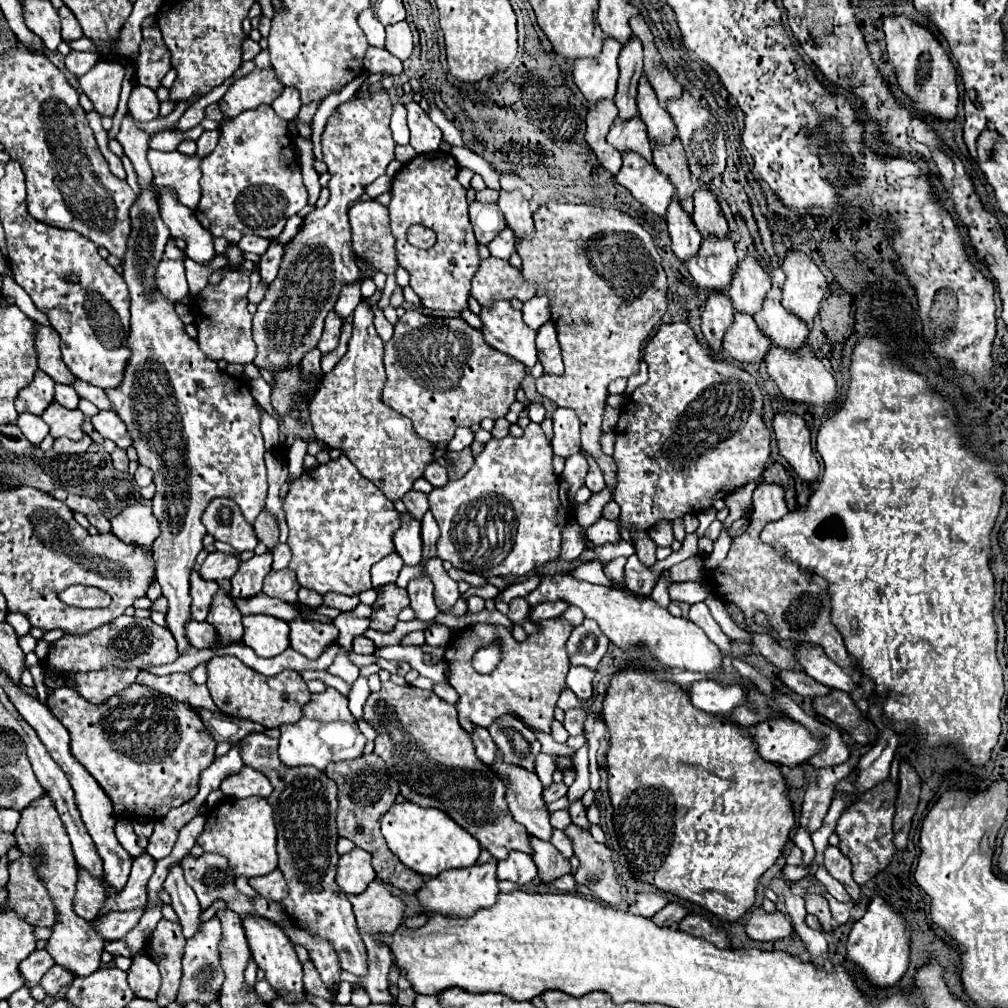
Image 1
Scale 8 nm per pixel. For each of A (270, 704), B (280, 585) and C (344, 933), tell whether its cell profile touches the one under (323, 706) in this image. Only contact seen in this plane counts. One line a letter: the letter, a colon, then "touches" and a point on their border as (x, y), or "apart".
A: touches (301, 713)
B: apart
C: touches (294, 766)

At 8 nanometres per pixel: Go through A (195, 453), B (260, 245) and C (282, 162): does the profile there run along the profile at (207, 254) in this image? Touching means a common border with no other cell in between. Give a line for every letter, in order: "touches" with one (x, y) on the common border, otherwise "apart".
A: touches (160, 214)
B: apart
C: touches (201, 225)

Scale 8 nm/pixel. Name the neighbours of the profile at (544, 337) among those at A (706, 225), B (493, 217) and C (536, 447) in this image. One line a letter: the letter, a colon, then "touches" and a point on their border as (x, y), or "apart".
A: apart
B: apart
C: apart

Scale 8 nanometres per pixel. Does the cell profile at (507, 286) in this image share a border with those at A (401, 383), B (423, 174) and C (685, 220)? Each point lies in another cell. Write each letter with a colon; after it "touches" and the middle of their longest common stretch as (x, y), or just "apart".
A: apart
B: touches (472, 277)
C: apart

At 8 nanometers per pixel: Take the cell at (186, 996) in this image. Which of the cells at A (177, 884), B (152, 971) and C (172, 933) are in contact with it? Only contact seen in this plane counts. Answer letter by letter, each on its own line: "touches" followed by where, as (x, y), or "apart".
A: touches (197, 933)
B: apart
C: touches (181, 969)

